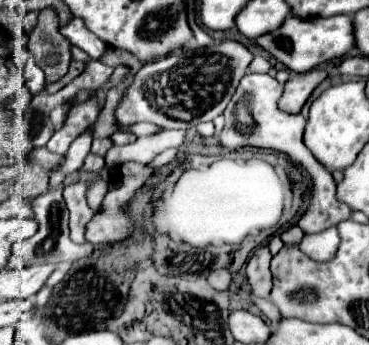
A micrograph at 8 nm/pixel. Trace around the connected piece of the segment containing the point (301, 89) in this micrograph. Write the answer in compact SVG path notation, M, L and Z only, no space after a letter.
M309 70L305 74L291 72L289 80L285 82L285 90L283 90L283 96L279 100L279 108L283 112L297 114L303 108L309 94L313 92L313 88L317 84L321 84L321 80L325 80L325 78L327 78L325 70Z

